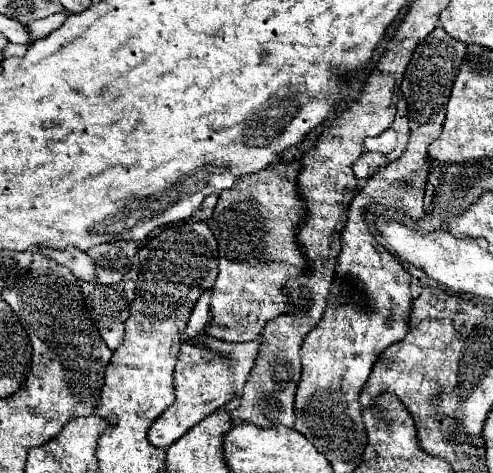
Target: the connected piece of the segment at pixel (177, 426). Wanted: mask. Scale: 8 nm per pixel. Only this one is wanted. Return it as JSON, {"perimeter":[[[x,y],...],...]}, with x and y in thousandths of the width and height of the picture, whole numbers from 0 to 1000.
{"perimeter":[[[404,710],[400,723],[396,715],[371,719],[353,778],[355,846],[327,875],[327,884],[318,884],[318,892],[308,896],[300,911],[302,934],[310,943],[339,947],[412,884],[420,884],[428,871],[444,867],[469,846],[489,841],[497,799],[517,770],[525,732],[529,732],[529,719],[497,723],[497,727],[465,727],[465,723],[432,719],[424,710]]]}

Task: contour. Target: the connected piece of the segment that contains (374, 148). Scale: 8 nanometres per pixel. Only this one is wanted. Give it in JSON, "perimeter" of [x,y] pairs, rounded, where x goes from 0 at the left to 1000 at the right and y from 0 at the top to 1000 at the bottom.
{"perimeter":[[[785,271],[773,288],[765,292],[740,292],[740,317],[748,321],[773,321],[773,326],[789,326],[797,321],[805,296],[805,279],[797,271]]]}

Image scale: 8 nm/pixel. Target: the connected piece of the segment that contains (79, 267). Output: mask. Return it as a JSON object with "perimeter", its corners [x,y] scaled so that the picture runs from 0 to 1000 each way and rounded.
{"perimeter":[[[71,520],[67,529],[87,537],[99,550],[112,550],[116,558],[136,562],[160,592],[176,592],[176,596],[193,592],[189,588],[189,579],[193,579],[189,550],[168,529],[160,529],[152,520],[140,520],[132,529],[108,529],[108,524],[91,524],[91,520]]]}

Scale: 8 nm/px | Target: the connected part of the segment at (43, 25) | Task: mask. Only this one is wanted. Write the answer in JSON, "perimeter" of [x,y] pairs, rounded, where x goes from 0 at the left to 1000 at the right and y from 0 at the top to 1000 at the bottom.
{"perimeter":[[[116,25],[116,30],[103,30],[95,38],[83,38],[83,42],[71,42],[59,51],[59,68],[67,76],[67,85],[83,80],[83,76],[95,76],[99,68],[108,68],[112,59],[120,59],[132,42],[136,42],[136,25]]]}

